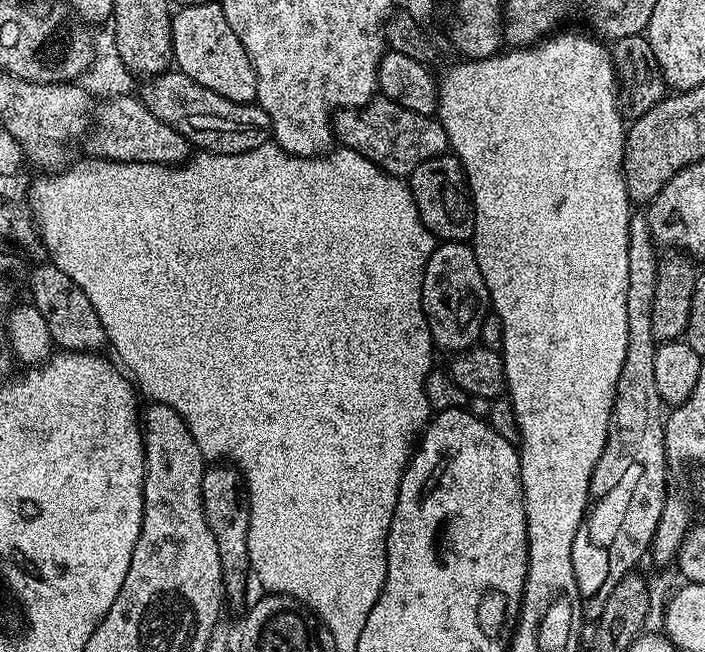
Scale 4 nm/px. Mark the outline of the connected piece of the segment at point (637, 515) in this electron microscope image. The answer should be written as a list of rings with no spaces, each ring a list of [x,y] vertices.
[[[633,215],[628,221],[626,250],[626,362],[622,362],[622,374],[618,374],[606,446],[602,458],[598,458],[600,492],[596,494],[594,490],[594,498],[588,501],[584,524],[578,534],[574,534],[572,551],[580,598],[600,602],[603,608],[606,598],[610,598],[610,590],[614,590],[624,576],[635,573],[636,563],[649,555],[658,518],[662,518],[664,491],[668,488],[670,461],[664,453],[666,405],[654,383],[654,354],[658,342],[650,319],[661,262],[656,252],[658,245],[652,238],[647,215]]]

